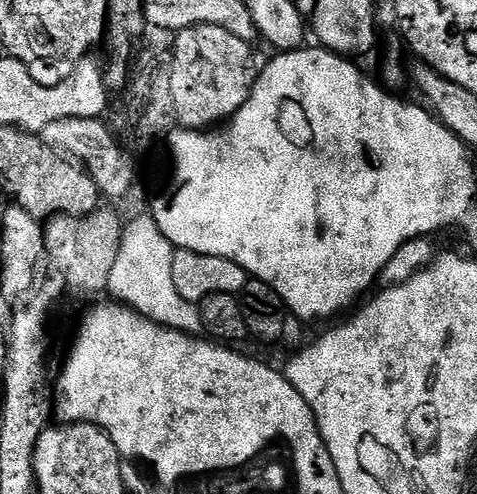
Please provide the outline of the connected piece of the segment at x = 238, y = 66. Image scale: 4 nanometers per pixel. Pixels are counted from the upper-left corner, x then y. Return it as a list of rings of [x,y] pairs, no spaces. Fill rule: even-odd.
[[[219,26],[180,29],[173,48],[173,117],[182,128],[206,130],[235,116],[249,99],[253,84],[251,48]]]

